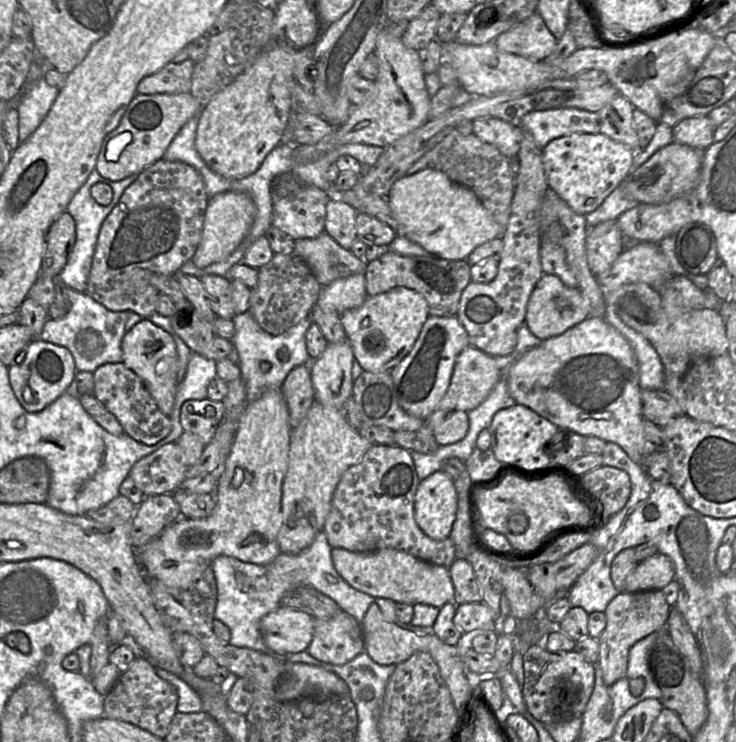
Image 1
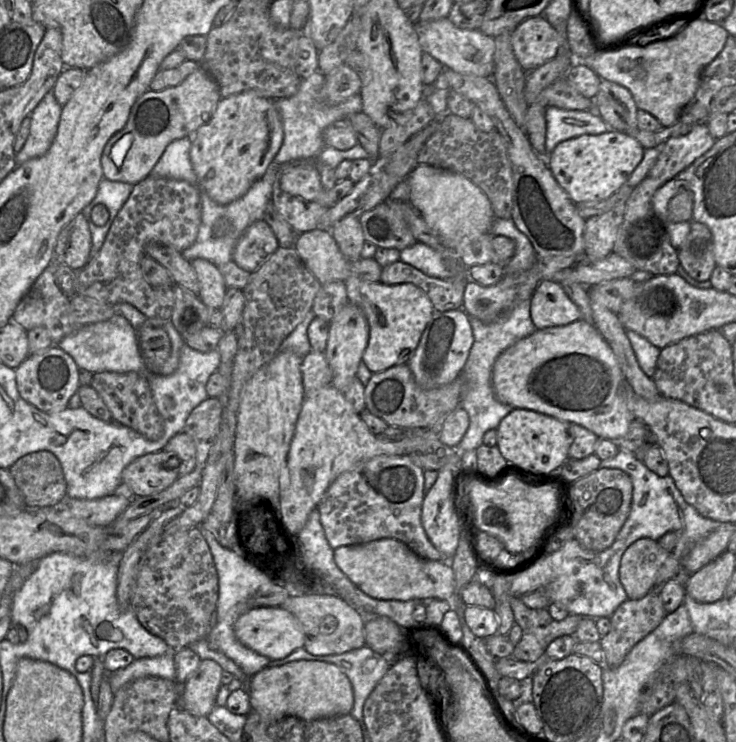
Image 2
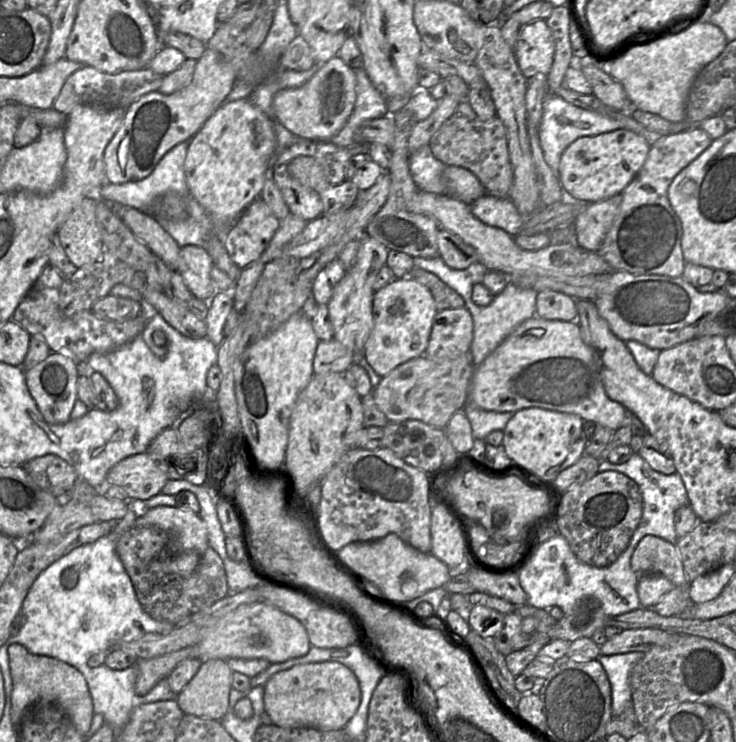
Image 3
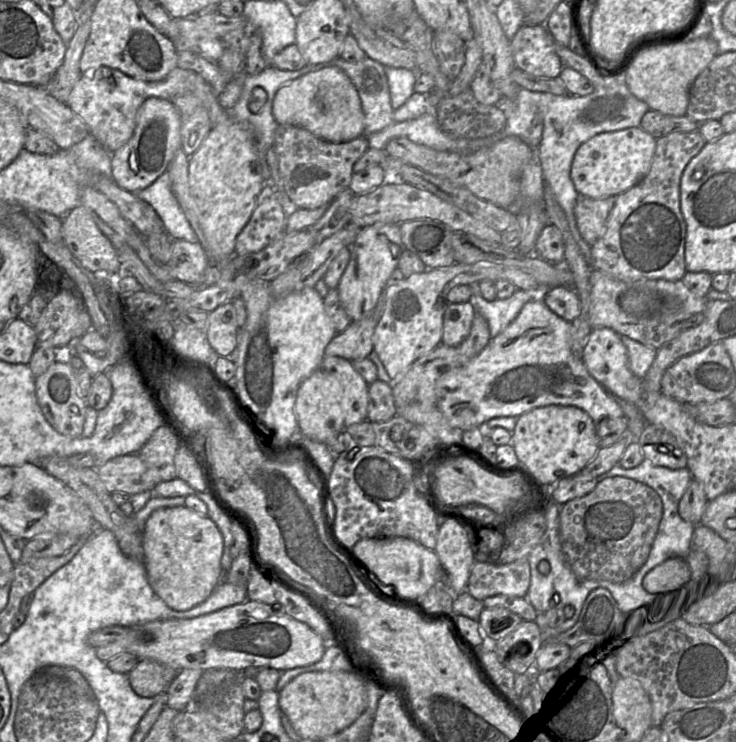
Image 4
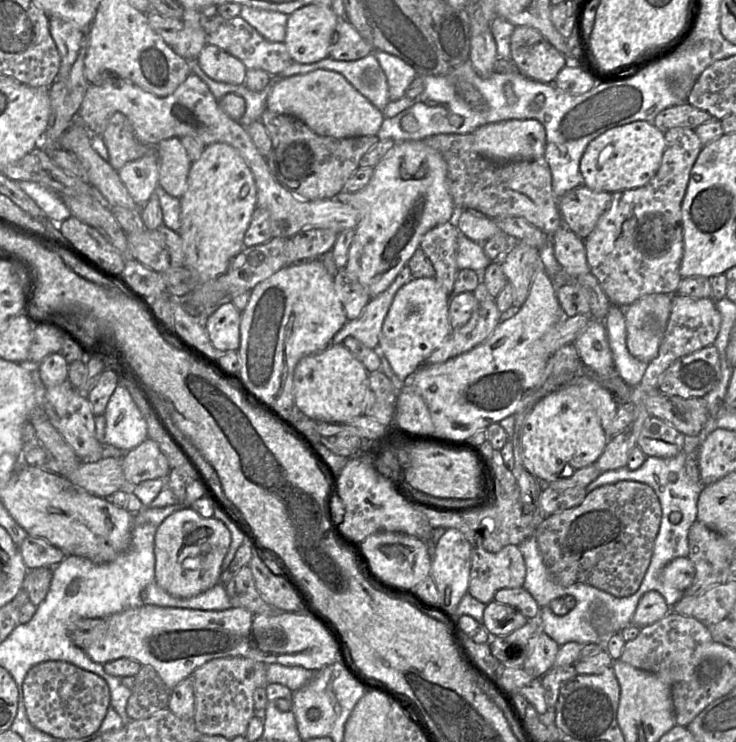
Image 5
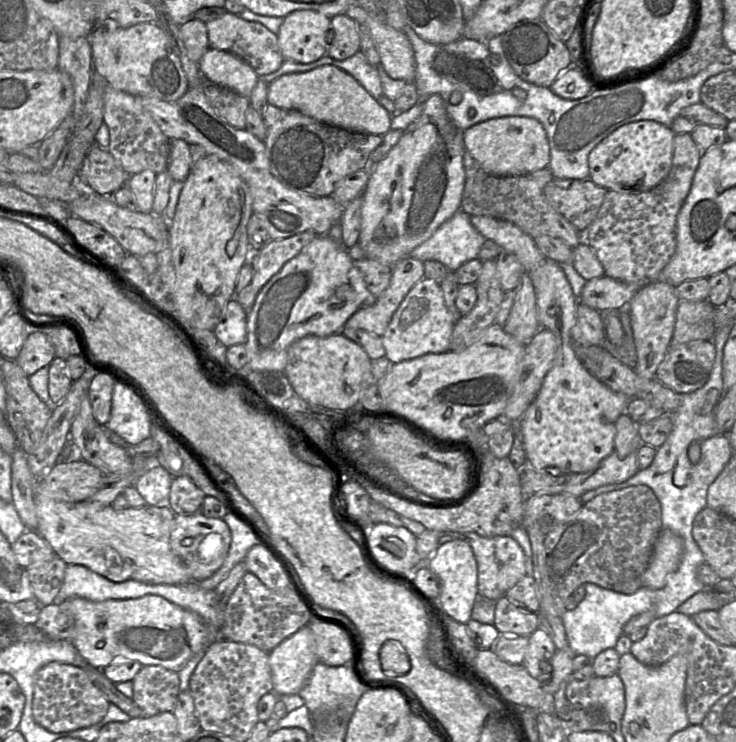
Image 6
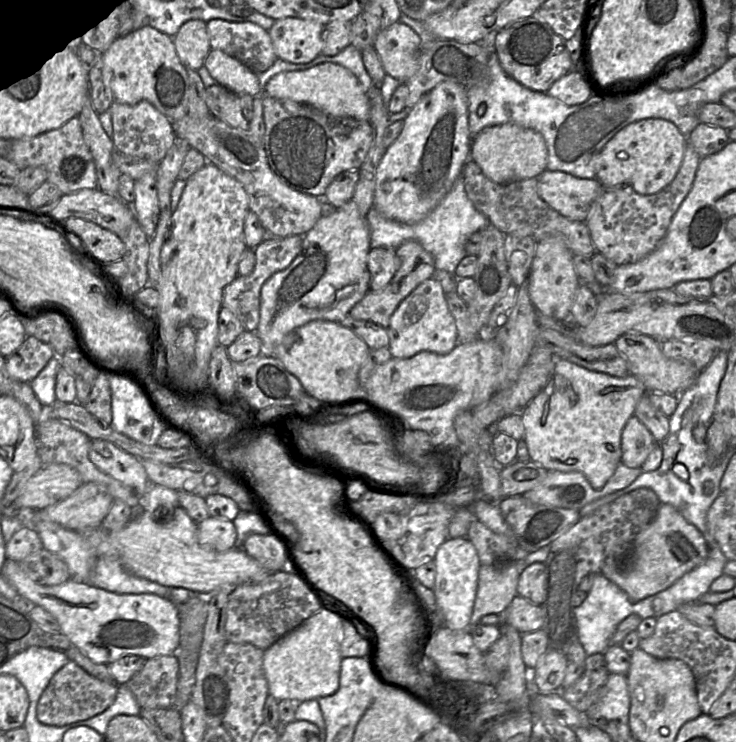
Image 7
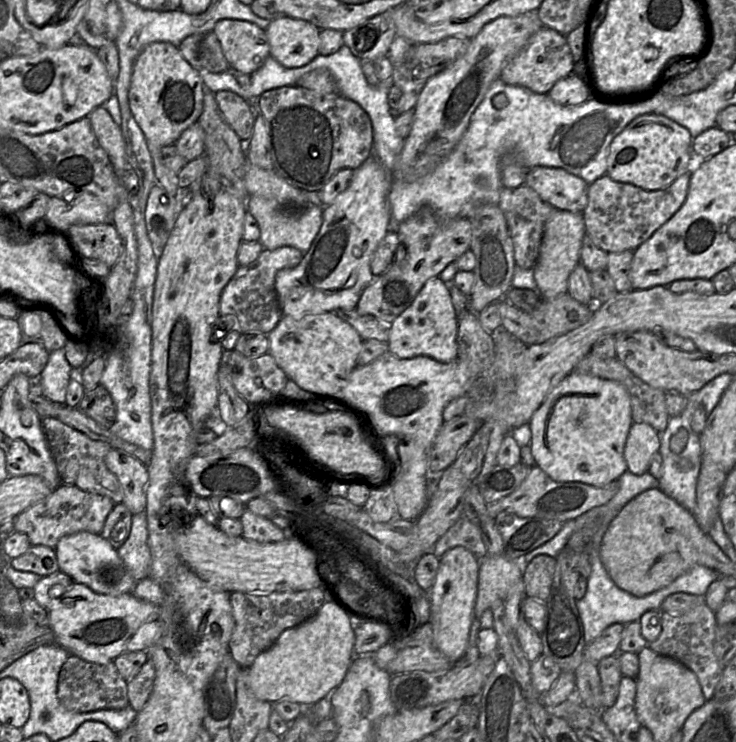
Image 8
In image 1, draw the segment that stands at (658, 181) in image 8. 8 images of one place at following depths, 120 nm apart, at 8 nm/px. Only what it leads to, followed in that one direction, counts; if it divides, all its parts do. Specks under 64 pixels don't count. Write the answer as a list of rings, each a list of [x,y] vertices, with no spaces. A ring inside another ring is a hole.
[[[574,133],[553,139],[542,149],[548,188],[581,215],[594,211],[619,186],[628,176],[633,159],[629,148],[602,133]]]

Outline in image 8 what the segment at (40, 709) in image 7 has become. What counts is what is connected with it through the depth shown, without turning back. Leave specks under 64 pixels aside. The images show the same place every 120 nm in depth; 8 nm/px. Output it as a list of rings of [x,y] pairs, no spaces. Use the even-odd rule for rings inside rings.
[[[73,655],[68,656],[60,669],[57,698],[66,710],[76,713],[97,710],[121,710],[129,705],[127,681],[119,675],[113,662],[96,664]]]

